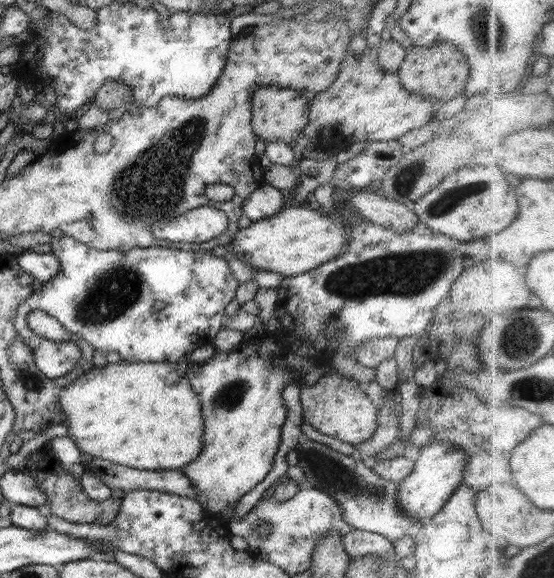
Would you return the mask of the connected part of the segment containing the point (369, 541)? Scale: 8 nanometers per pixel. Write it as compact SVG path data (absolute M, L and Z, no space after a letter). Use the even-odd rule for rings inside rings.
M354 529L348 534L340 535L340 540L352 559L364 555L394 559L394 544L382 535Z

